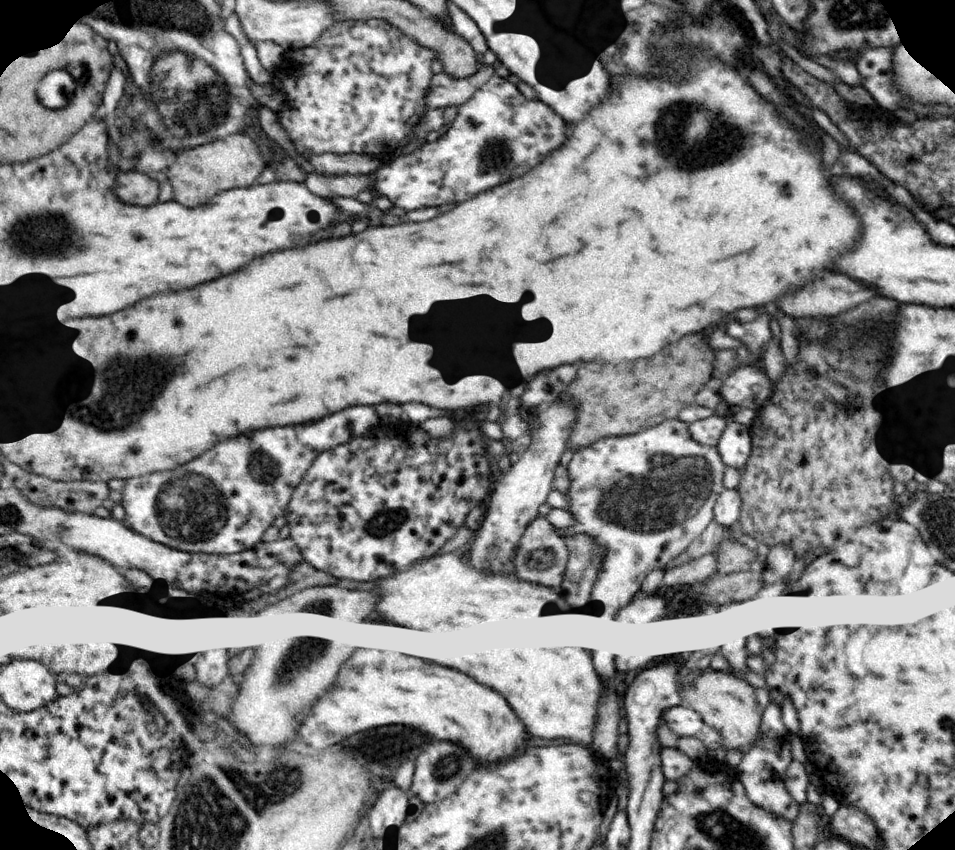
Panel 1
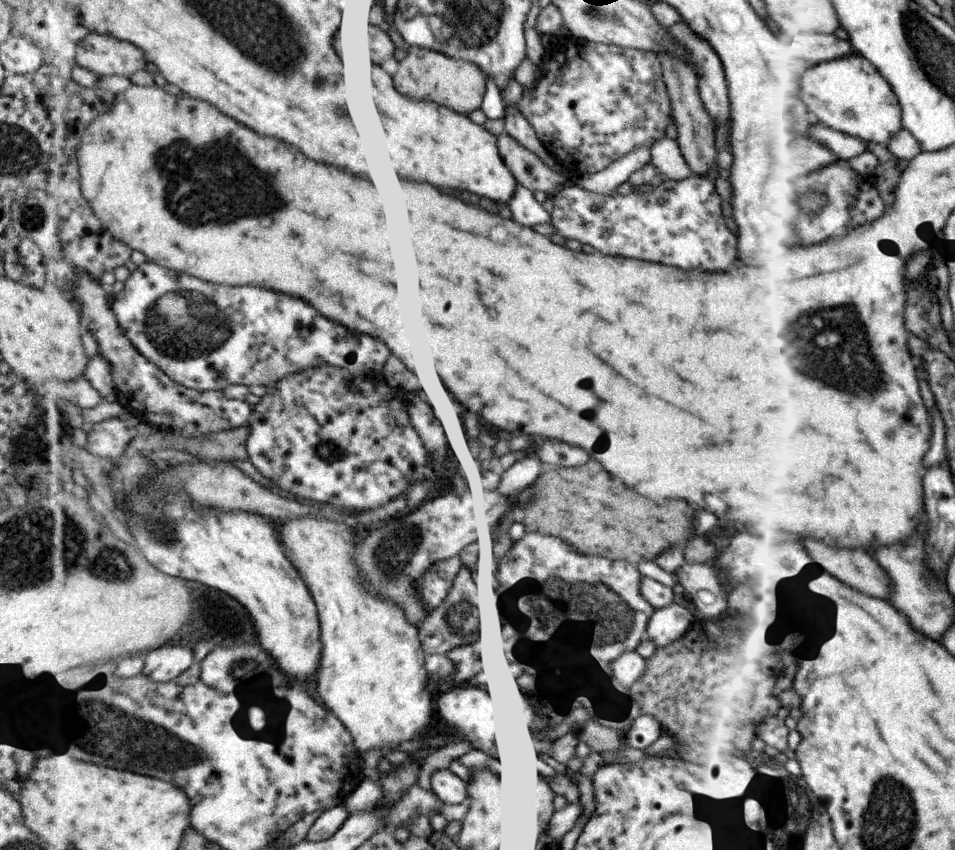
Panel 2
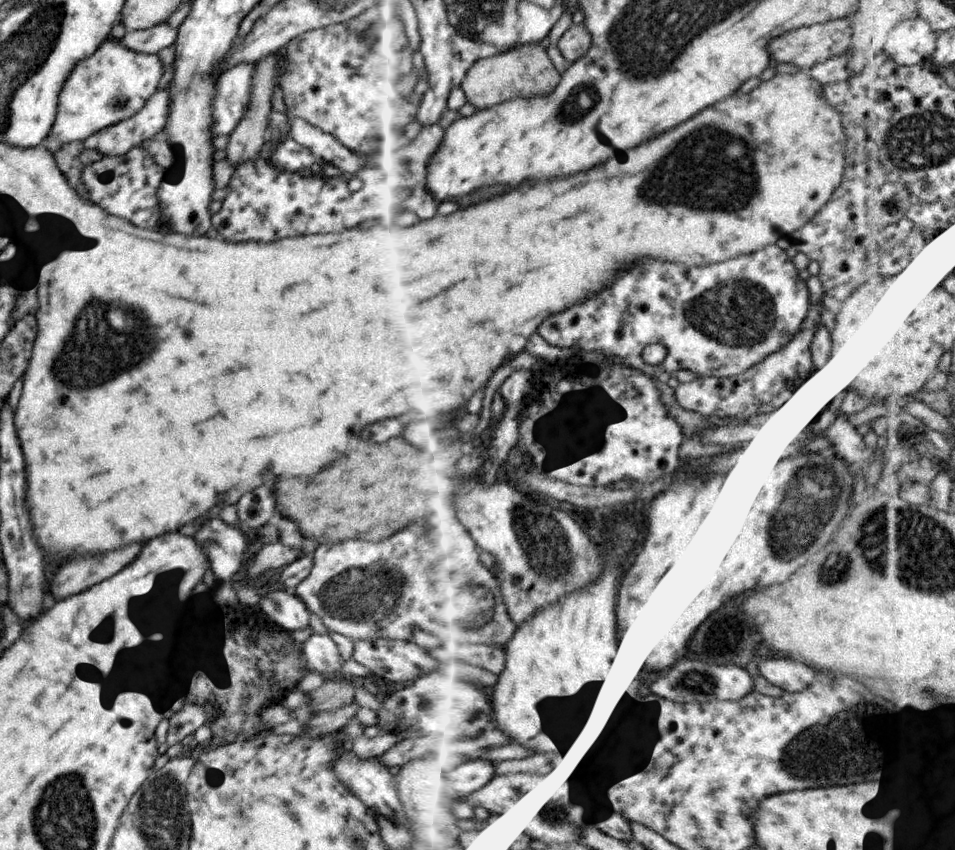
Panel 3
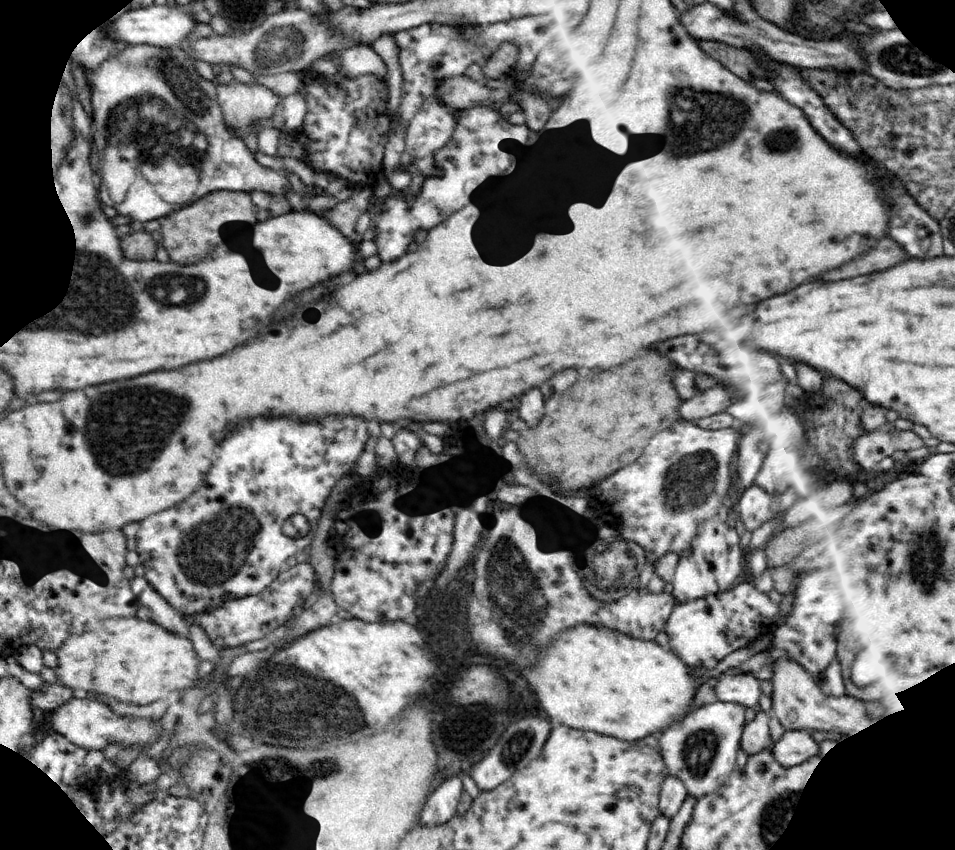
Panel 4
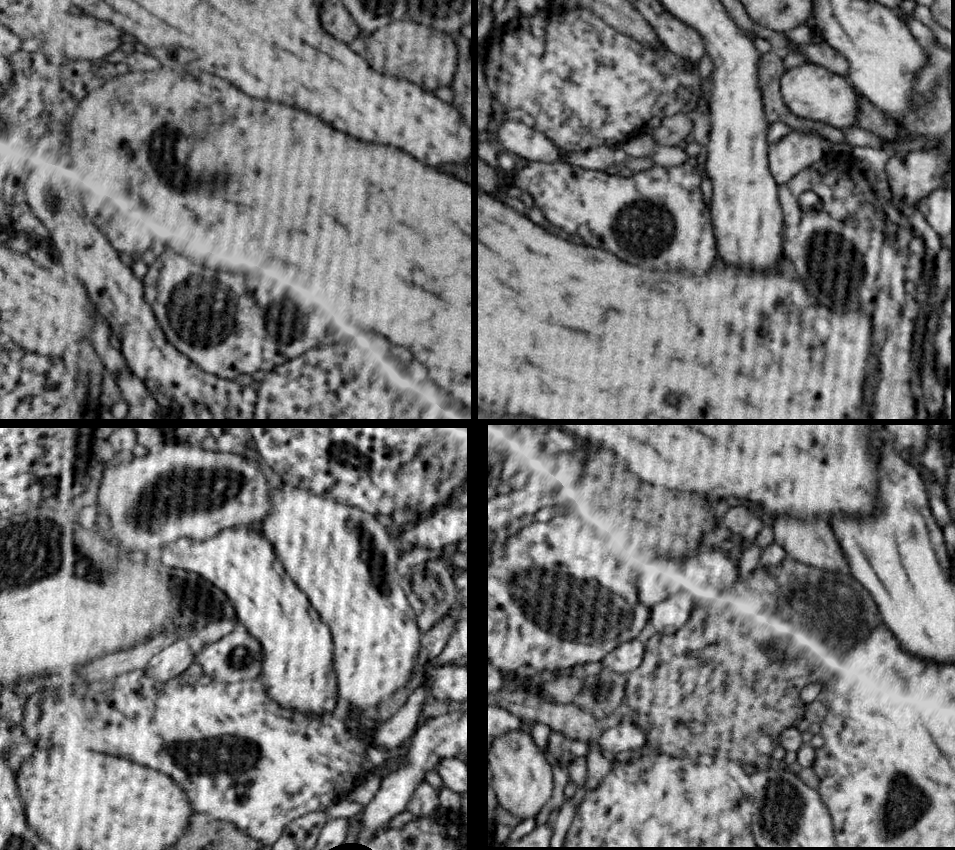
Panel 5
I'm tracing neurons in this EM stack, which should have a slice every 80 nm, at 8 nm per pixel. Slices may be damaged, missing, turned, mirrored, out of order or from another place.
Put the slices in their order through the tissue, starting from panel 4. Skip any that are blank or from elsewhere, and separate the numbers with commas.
4, 3, 2, 1, 5

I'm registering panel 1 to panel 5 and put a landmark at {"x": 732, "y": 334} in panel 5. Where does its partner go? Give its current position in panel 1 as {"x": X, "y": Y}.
{"x": 632, "y": 178}

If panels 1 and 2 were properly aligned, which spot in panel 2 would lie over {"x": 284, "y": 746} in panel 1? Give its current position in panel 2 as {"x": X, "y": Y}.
{"x": 127, "y": 542}

